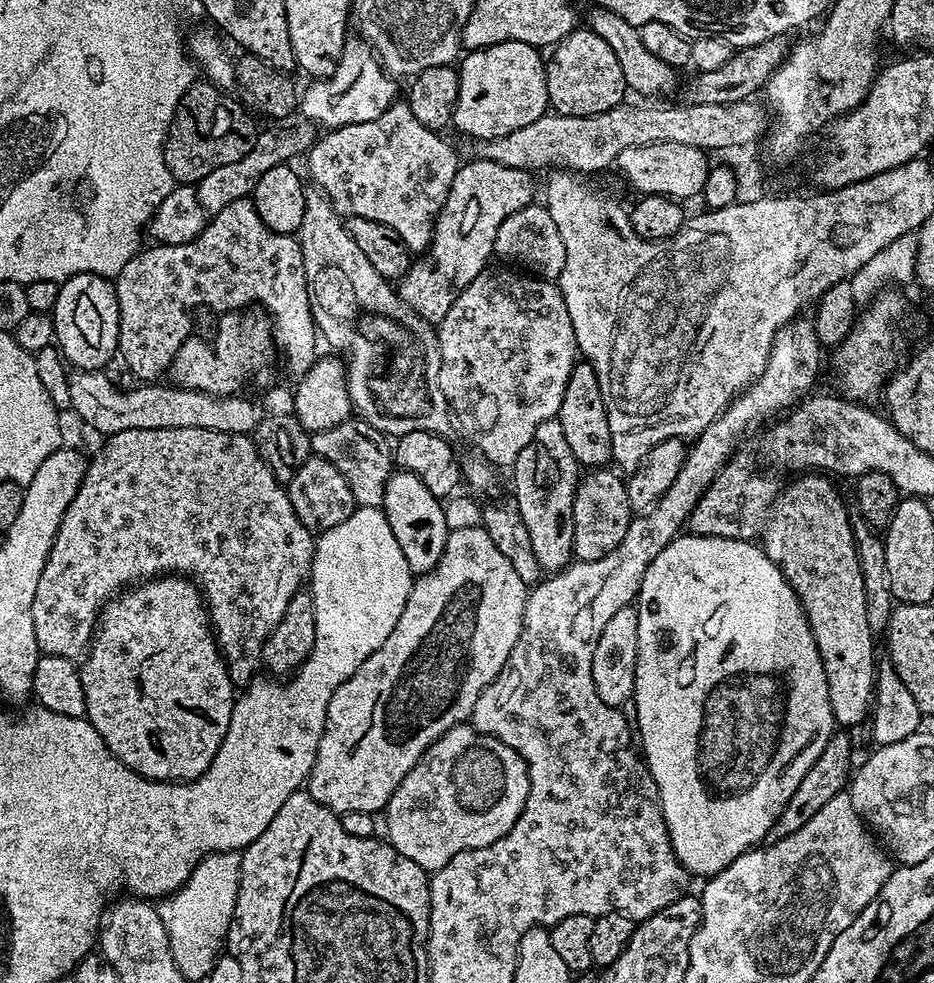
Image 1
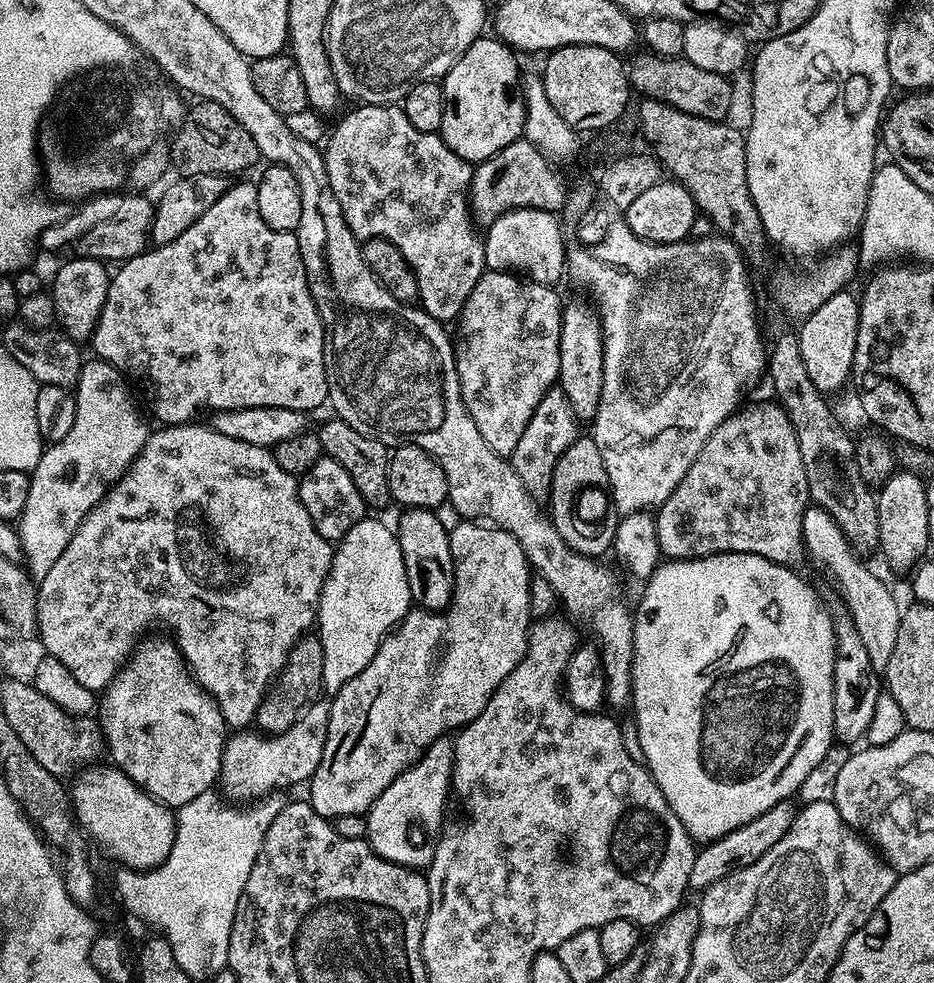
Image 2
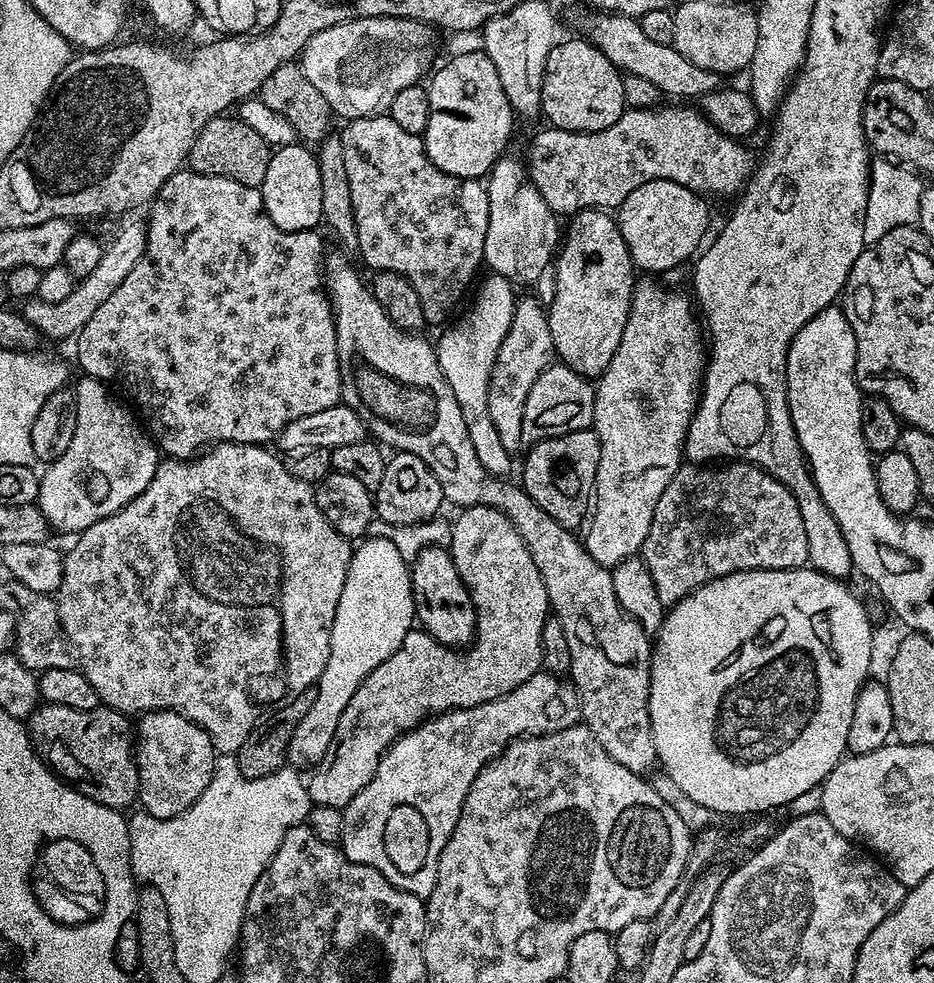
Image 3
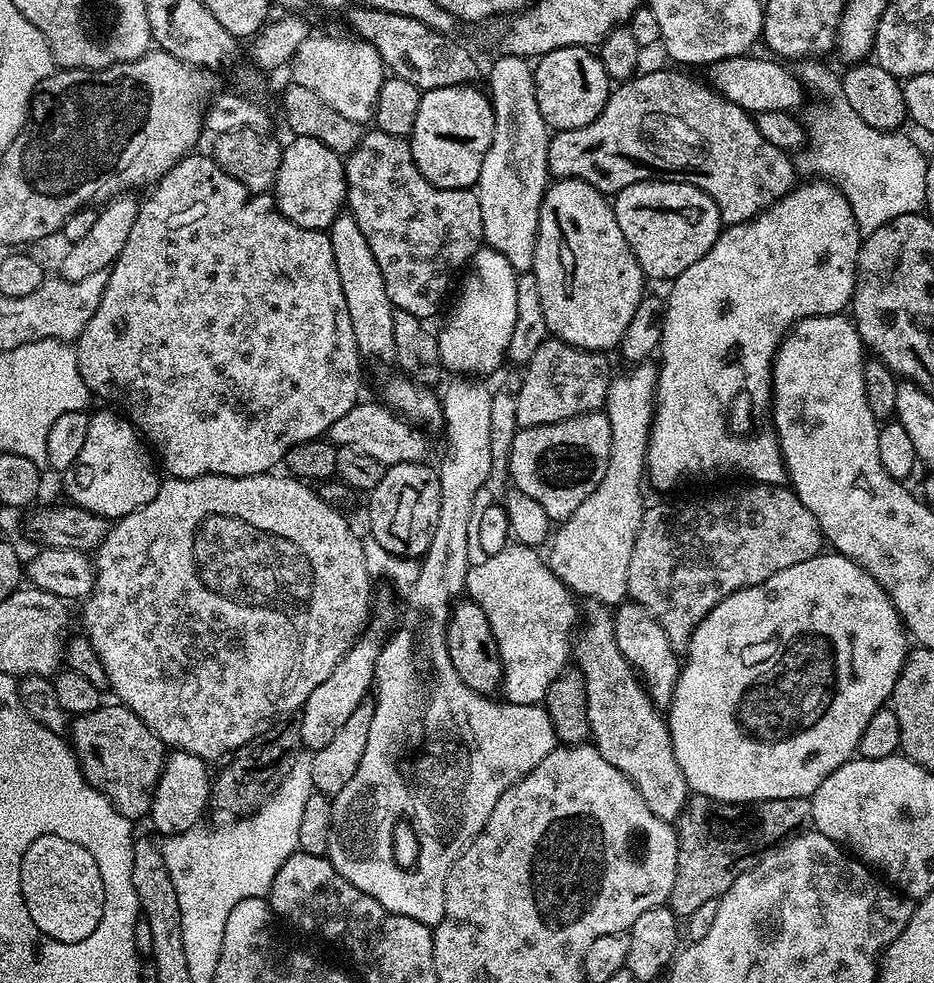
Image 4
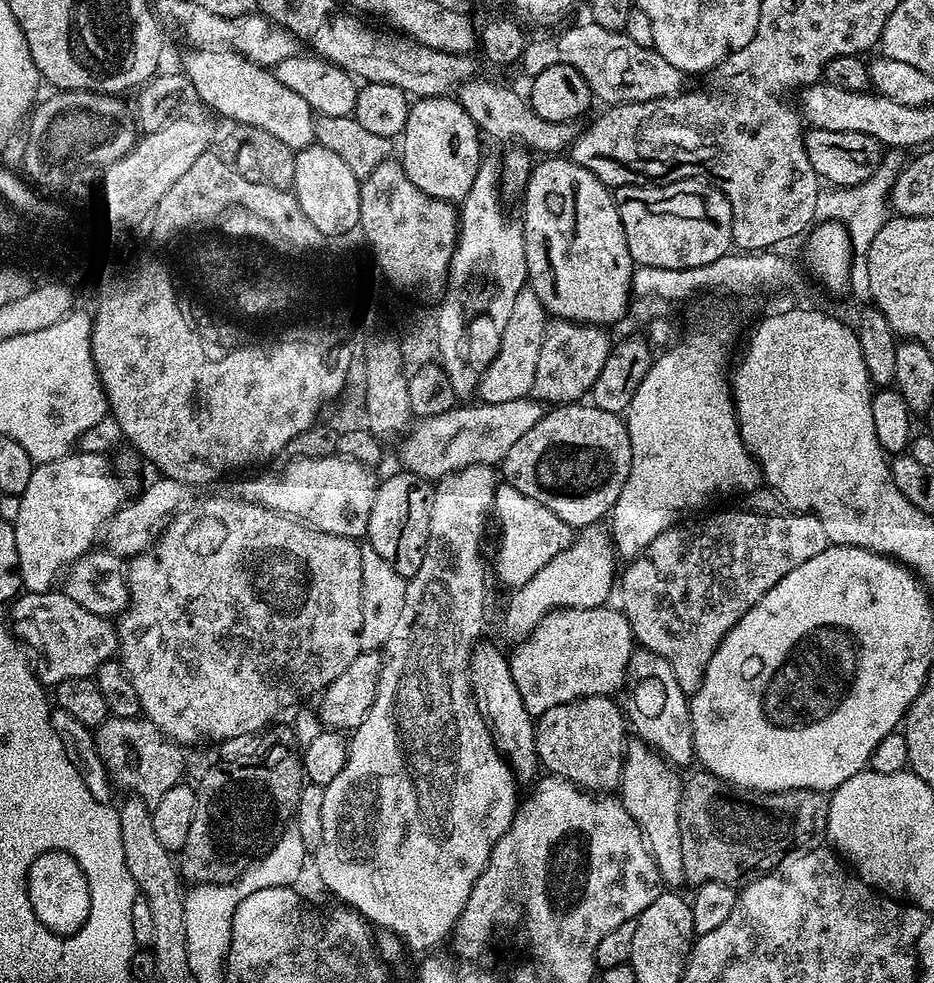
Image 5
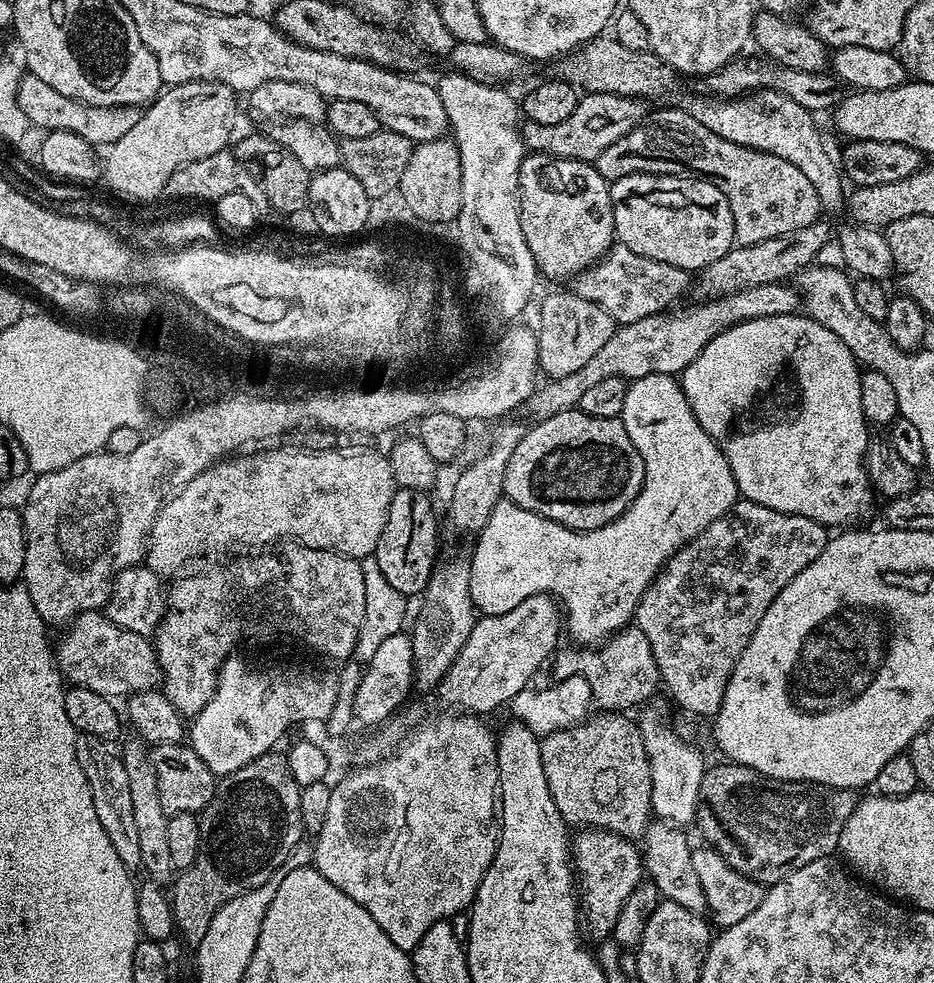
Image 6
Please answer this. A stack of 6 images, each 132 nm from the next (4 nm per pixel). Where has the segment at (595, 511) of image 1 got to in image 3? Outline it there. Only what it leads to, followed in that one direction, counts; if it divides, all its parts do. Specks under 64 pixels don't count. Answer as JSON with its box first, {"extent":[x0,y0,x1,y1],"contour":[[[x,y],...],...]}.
{"extent":[522,431,600,530],"contour":[[[595,431],[555,436],[531,445],[527,452],[522,479],[524,492],[530,494],[530,498],[534,498],[534,502],[542,506],[550,518],[554,518],[554,522],[566,529],[576,530],[580,523],[583,525],[589,519],[590,505],[594,500],[596,471],[600,461],[600,440]]]}

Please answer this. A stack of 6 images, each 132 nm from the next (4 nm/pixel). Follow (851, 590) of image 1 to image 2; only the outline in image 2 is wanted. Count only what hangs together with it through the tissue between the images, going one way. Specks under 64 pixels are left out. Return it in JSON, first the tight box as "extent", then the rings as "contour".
{"extent":[834,618,882,744],"contour":[[[847,618],[837,619],[836,626],[836,662],[834,664],[834,730],[835,739],[844,744],[855,740],[863,741],[870,730],[870,721],[874,715],[874,706],[878,703],[882,691],[882,676],[874,670],[858,630]]]}

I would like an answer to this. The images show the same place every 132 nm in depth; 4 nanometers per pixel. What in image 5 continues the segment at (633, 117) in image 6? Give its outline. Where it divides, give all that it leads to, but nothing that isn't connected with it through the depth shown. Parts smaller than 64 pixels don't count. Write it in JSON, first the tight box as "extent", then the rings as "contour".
{"extent":[458,78,578,154],"contour":[[[473,78],[465,80],[458,89],[458,99],[460,105],[466,110],[466,114],[470,114],[470,118],[474,118],[477,128],[485,137],[488,136],[492,140],[512,140],[508,142],[519,142],[529,153],[544,152],[540,154],[560,154],[563,150],[571,149],[573,140],[578,135],[578,128],[572,122],[546,122],[546,118],[538,118],[538,114],[534,111],[531,103],[527,99],[524,100],[512,88],[507,88],[504,84],[495,84],[492,80],[480,80],[481,78]]]}

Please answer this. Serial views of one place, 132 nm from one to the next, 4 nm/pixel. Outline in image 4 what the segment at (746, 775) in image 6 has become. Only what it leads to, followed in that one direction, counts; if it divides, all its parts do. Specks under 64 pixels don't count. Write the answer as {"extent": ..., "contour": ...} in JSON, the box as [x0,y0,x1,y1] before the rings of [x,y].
{"extent":[667,795,812,918],"contour":[[[689,795],[678,821],[678,858],[667,907],[678,918],[687,918],[705,902],[719,900],[730,886],[734,886],[739,876],[749,872],[761,860],[761,854],[779,848],[805,831],[811,823],[812,801],[807,796],[751,800],[739,804],[709,796]]]}

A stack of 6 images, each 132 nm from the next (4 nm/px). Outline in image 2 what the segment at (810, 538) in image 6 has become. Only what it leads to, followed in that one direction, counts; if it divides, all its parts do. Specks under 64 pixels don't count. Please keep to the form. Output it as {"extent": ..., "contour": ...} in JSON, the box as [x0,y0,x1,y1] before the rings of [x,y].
{"extent":[655,403,810,566],"contour":[[[771,403],[766,405],[765,408],[756,408],[753,412],[743,412],[743,410],[740,410],[726,417],[718,426],[718,430],[714,430],[714,434],[710,434],[710,438],[706,438],[706,446],[702,446],[702,450],[698,450],[698,458],[694,458],[690,470],[686,470],[682,482],[678,482],[678,486],[674,486],[670,498],[666,498],[666,502],[660,505],[655,513],[658,546],[661,553],[668,560],[695,560],[698,556],[713,556],[723,552],[758,554],[775,564],[786,564],[789,566],[800,566],[796,564],[806,560],[804,535],[802,534],[802,518],[804,517],[805,510],[810,506],[808,483],[806,482],[806,466],[802,462],[802,450],[798,450],[796,431],[786,414],[786,410],[781,408],[779,403]]]}

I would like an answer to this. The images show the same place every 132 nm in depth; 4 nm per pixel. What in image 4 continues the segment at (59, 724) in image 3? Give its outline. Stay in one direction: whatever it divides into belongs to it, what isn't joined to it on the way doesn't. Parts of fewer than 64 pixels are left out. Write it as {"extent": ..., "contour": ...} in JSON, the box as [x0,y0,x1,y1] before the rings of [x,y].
{"extent":[70,702,166,822],"contour":[[[119,702],[105,703],[90,714],[75,717],[70,724],[70,747],[76,753],[82,774],[91,788],[96,788],[127,820],[139,822],[152,811],[152,795],[164,769],[166,746],[129,708]]]}

